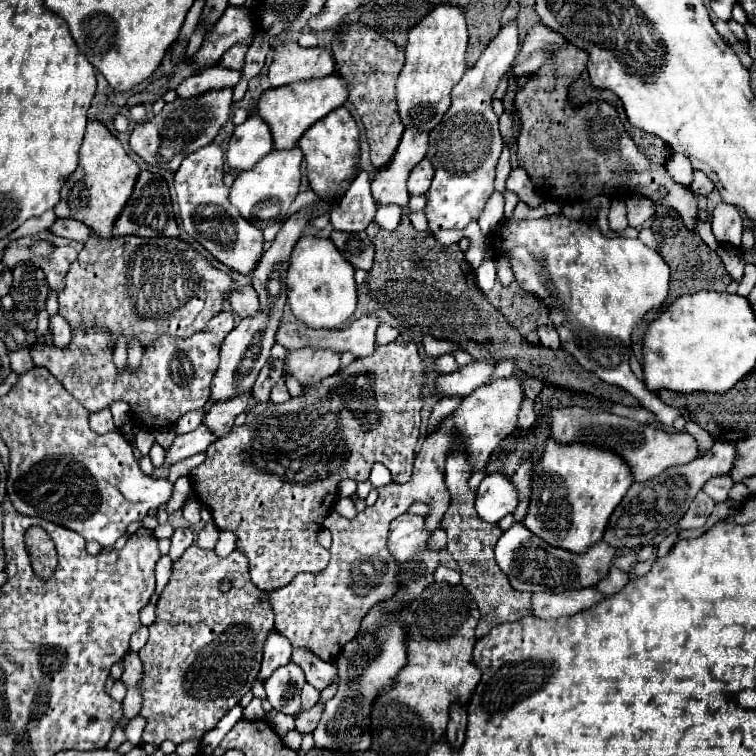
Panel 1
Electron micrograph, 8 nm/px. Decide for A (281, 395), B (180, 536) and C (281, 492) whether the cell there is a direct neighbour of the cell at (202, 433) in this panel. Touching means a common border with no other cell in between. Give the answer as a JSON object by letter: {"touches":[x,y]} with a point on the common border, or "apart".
{"A":"apart","B":"apart","C":{"touches":[210,444]}}

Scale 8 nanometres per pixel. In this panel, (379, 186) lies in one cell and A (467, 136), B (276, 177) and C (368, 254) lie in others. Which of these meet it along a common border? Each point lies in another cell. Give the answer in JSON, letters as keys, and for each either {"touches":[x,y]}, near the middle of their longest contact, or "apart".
{"A":{"touches":[427,144]},"B":"apart","C":"apart"}

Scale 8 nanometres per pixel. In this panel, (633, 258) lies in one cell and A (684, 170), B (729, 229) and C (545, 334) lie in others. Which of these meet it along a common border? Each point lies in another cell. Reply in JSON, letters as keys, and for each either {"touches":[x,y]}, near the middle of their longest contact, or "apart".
{"A":"apart","B":"apart","C":{"touches":[558,334]}}

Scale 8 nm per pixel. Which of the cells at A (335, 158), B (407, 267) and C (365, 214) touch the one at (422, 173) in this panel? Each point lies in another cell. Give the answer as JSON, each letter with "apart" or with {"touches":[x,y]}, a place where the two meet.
{"A":"apart","B":"apart","C":"apart"}

